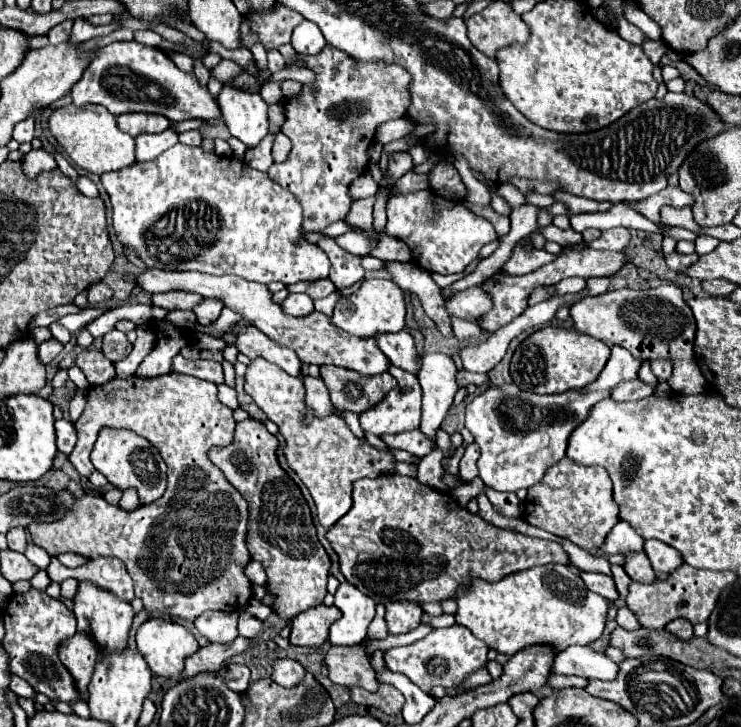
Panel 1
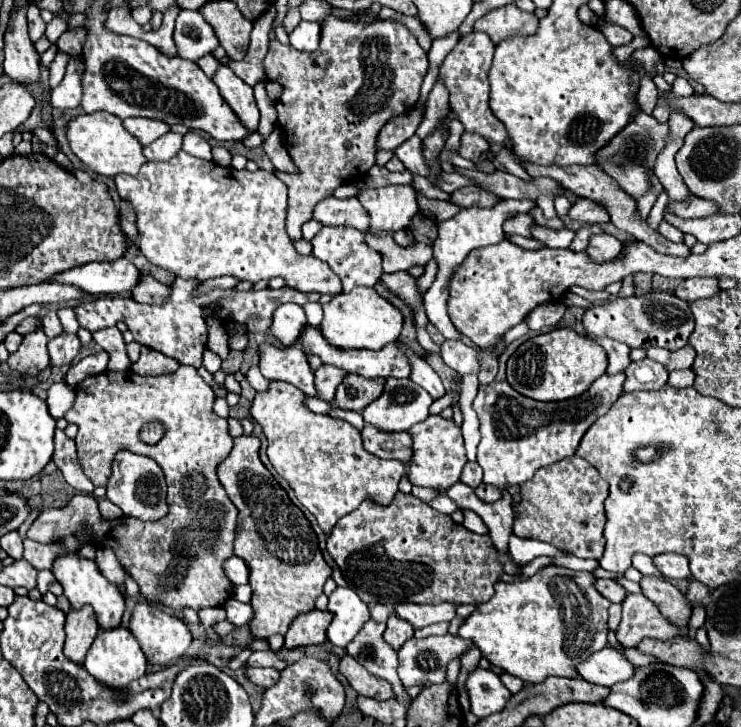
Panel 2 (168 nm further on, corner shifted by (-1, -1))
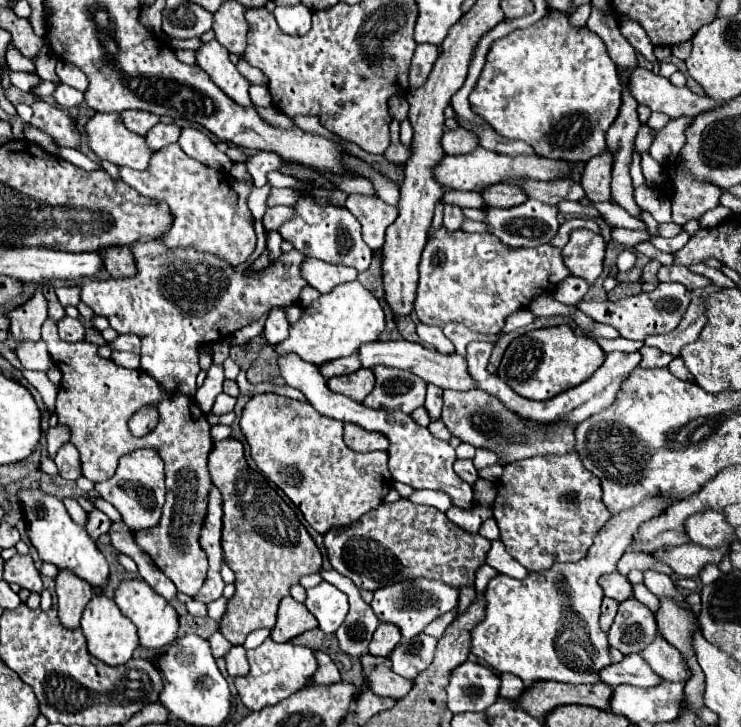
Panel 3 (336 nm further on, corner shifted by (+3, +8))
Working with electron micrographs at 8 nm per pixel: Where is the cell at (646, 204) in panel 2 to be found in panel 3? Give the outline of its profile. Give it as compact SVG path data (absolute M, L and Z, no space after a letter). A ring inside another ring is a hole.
M672 118L664 128L656 132L656 138L650 146L650 154L660 162L668 162L668 156L678 156L686 144L686 128L694 118Z

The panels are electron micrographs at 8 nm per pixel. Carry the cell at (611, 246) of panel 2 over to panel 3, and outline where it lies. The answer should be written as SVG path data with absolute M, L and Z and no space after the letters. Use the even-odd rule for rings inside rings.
M574 230L566 248L562 248L562 260L572 276L584 278L592 286L602 274L606 244L600 234L590 230Z

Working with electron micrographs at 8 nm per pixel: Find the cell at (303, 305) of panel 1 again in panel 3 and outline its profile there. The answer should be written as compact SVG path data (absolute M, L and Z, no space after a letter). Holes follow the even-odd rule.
M274 308L266 320L266 326L264 326L264 336L266 336L266 342L268 344L278 344L282 340L288 338L288 328L290 328L290 322L286 320L286 314L280 310L280 308Z

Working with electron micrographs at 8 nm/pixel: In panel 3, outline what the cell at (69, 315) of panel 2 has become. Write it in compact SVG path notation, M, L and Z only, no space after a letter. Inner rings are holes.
M62 286L62 288L56 288L56 296L58 300L62 302L62 306L76 306L80 302L80 286Z

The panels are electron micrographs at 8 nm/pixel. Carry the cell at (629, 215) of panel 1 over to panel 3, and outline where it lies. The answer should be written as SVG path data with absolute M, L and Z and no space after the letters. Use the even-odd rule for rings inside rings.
M526 200L524 204L514 206L514 208L494 208L494 206L484 204L482 212L486 216L484 224L490 228L488 232L492 236L498 236L498 240L502 240L506 248L530 248L530 246L548 244L558 232L558 218L556 218L558 208L536 202L536 200Z

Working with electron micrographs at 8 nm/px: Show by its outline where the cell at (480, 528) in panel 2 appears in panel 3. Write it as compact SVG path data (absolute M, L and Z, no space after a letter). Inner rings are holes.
M488 518L486 522L482 522L478 534L484 536L486 540L500 540L500 536L498 536L498 526L496 526L496 520L494 520L494 518Z

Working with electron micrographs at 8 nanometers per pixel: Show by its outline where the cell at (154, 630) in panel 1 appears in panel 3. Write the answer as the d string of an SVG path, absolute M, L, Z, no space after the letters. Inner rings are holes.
M122 580L114 590L114 602L120 608L124 616L128 616L138 626L138 638L140 646L144 648L162 648L176 640L178 632L178 614L176 610L160 596L156 594L144 580Z

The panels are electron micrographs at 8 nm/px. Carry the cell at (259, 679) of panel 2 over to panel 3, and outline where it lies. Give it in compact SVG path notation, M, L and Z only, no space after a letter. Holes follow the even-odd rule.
M234 646L224 654L224 662L226 662L226 672L236 678L236 676L246 676L248 672L248 660L246 660L246 650L244 646Z

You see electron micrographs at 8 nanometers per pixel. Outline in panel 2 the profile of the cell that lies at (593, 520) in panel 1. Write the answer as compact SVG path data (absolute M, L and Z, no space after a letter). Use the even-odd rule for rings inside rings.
M572 455L550 467L542 467L520 487L520 501L514 503L514 535L552 543L582 559L600 559L606 547L604 533L604 501L608 485L598 469L582 457Z

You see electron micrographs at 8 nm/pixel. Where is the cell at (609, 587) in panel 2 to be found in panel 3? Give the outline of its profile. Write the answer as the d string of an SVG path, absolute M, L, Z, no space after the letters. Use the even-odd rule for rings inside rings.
M612 572L612 574L606 574L600 578L600 586L604 590L604 594L608 598L614 598L616 602L622 602L622 600L628 600L632 598L632 584L626 576L618 574L618 572Z

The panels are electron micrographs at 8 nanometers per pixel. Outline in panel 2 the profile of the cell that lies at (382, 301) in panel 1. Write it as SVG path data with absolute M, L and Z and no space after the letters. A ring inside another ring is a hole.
M354 287L350 293L336 295L324 305L324 319L320 323L322 335L334 347L342 349L382 349L384 345L398 339L402 331L402 313L374 287Z

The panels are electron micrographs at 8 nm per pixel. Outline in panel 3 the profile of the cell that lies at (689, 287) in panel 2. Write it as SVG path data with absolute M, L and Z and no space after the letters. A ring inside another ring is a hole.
M682 264L660 266L660 270L658 270L658 280L660 280L660 282L678 282L678 284L686 286L688 290L704 288L706 284L710 284L708 278L690 272L690 270L688 270L686 266L682 266Z

